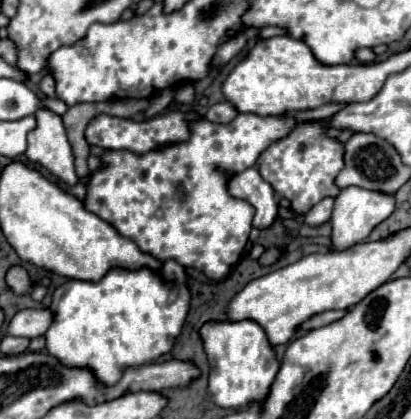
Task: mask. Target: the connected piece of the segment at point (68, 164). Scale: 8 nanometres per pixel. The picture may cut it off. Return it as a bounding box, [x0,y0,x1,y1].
[25,106,90,188]

